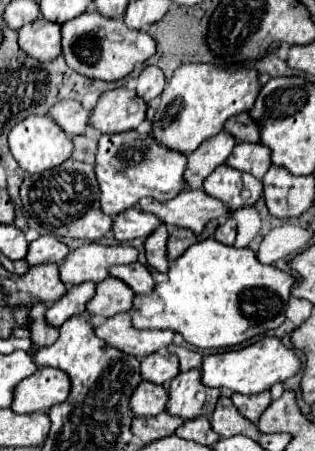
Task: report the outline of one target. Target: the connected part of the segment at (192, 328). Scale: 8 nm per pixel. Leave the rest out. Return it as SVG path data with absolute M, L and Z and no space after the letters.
M213 237L211 239L205 239L205 241L199 241L195 245L191 245L167 271L169 279L165 283L157 283L155 289L149 293L149 295L137 295L133 299L133 309L131 309L131 325L135 329L169 329L169 331L175 331L175 333L181 333L183 339L197 347L197 349L225 349L225 347L233 347L233 345L239 345L239 343L245 343L249 339L253 339L255 335L265 335L267 331L271 329L277 329L283 321L285 321L285 309L287 309L287 301L291 297L291 287L295 283L295 279L289 275L289 273L283 273L279 271L277 267L273 265L261 265L255 257L255 253L251 249L235 249L235 247L227 247L227 245L221 245L219 241L215 241Z

